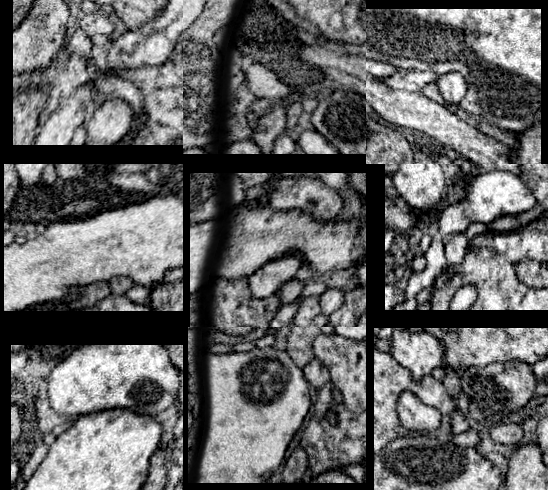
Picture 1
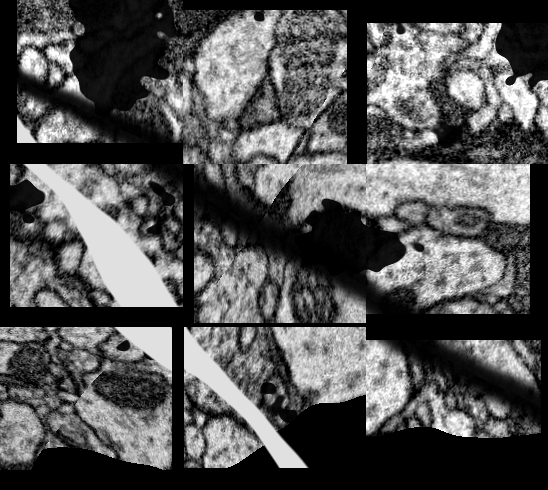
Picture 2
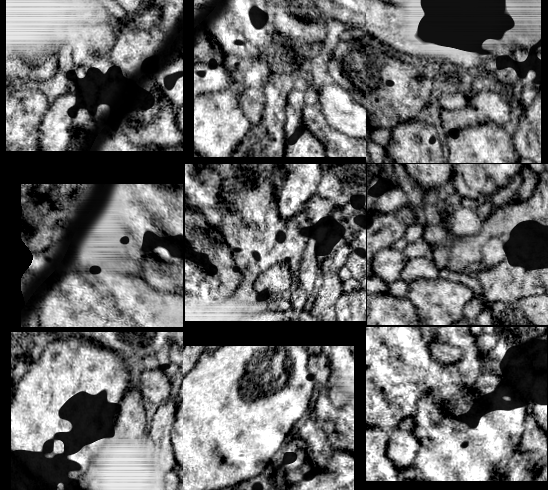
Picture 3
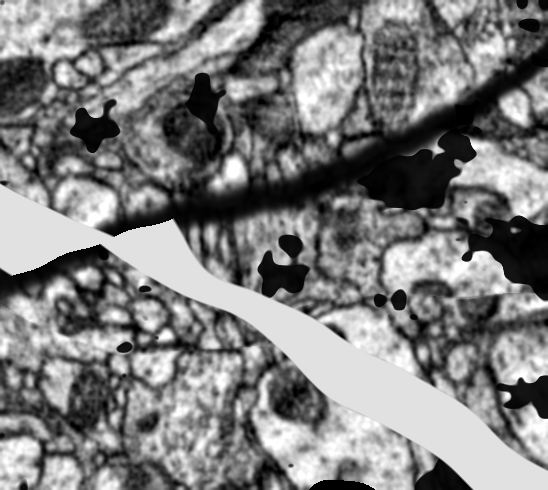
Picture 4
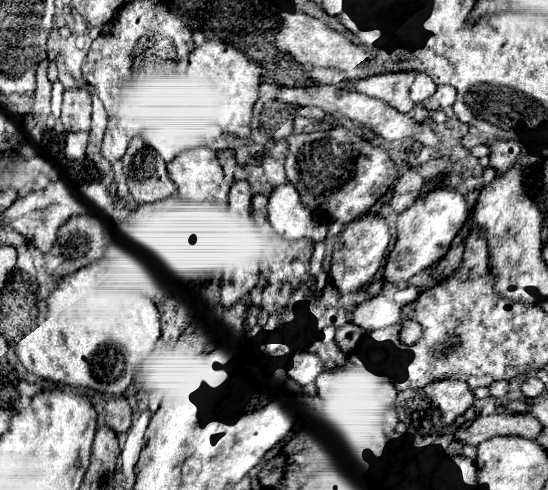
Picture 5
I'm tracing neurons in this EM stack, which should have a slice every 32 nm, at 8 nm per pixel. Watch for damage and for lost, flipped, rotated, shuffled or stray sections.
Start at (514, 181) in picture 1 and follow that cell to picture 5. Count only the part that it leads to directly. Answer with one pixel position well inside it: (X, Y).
(428, 226)

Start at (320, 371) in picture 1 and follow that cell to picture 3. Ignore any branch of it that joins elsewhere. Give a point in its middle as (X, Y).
(318, 365)

